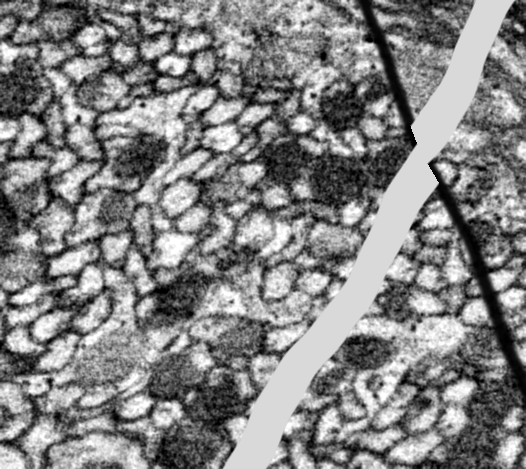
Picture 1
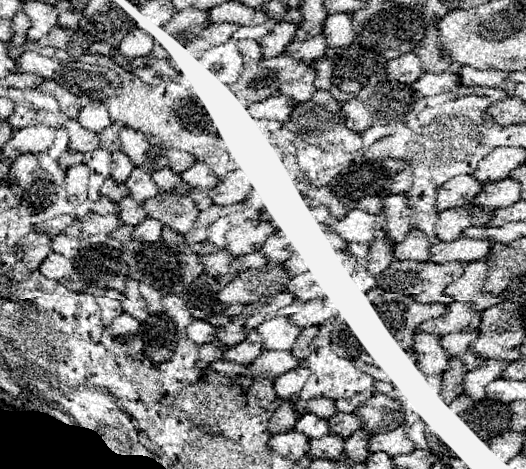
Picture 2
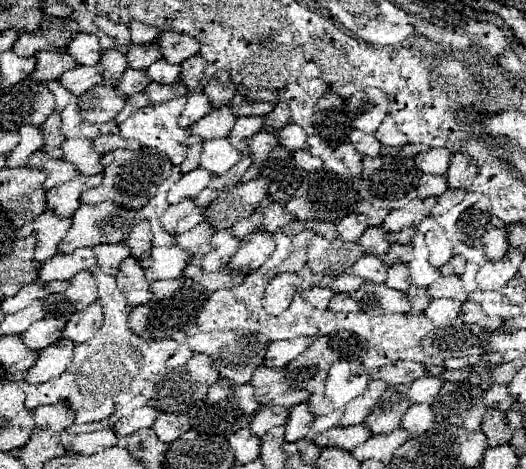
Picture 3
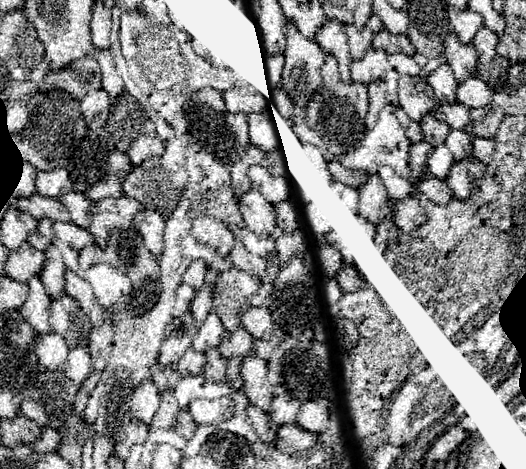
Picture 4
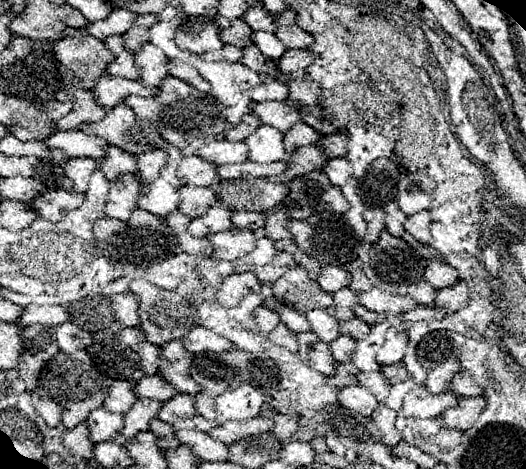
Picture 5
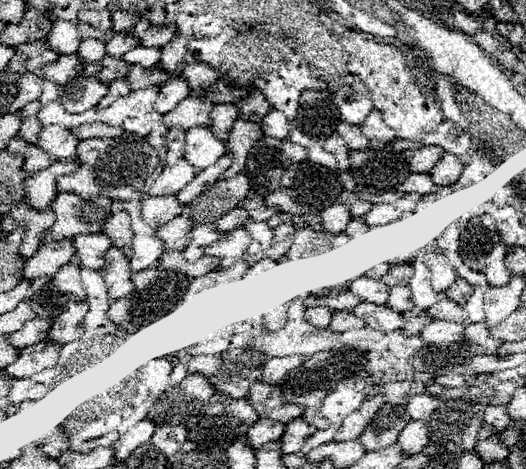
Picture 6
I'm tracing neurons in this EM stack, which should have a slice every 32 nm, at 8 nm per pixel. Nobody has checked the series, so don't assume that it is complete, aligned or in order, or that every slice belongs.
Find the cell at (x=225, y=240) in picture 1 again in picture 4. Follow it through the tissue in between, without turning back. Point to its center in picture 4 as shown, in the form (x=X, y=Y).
(x=272, y=189)

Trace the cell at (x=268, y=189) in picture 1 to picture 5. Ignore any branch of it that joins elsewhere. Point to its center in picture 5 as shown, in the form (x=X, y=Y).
(x=276, y=219)

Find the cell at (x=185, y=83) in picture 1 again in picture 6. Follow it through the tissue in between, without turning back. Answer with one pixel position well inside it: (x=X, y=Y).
(x=138, y=79)

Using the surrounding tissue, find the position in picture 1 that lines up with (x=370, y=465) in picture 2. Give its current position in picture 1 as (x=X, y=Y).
(x=98, y=41)

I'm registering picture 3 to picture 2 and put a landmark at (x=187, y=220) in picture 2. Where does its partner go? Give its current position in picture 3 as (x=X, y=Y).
(x=318, y=249)

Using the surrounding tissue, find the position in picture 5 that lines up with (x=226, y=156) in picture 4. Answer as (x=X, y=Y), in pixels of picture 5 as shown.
(x=172, y=247)

